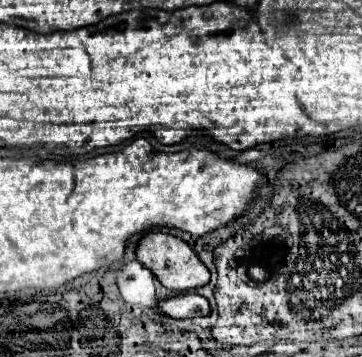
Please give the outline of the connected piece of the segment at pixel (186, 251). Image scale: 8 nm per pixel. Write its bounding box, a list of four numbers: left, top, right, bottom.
[137,231,209,291]

